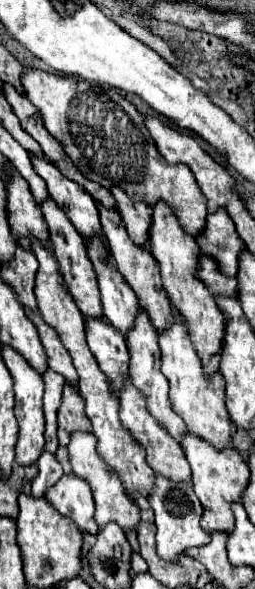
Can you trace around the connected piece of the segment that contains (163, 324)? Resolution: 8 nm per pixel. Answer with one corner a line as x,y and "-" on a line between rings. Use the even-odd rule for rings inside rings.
98,205
98,211
100,211
100,221
102,221
102,231
104,231
104,237
110,245
112,259
118,265
118,271
122,273
122,277
126,277
126,283
134,289
134,293
140,301
138,305
146,305
146,313
150,313
150,321
154,321
154,329
158,329
158,335
162,335
170,327
170,321
174,321
174,317
172,317
172,305
166,297
166,291
162,289
156,259
152,257
148,247
136,247
130,241
126,227
122,225
122,217
116,211
104,209
102,205

